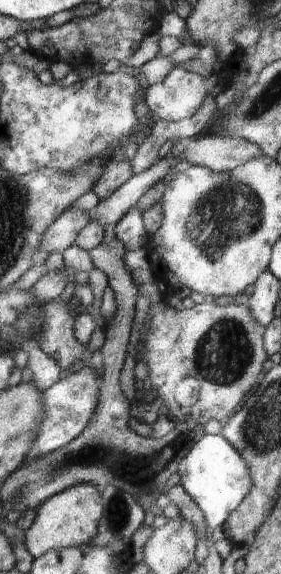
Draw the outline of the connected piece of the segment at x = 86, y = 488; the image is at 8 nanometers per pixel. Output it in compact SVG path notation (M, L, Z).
M76 484L53 495L38 507L32 525L25 531L26 549L33 558L37 558L43 553L60 548L91 543L103 516L103 509L102 494L99 488L92 484Z

